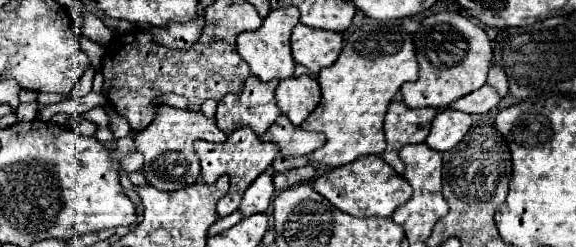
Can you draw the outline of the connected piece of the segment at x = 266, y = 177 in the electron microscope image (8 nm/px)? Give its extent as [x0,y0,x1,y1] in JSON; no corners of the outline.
[239,168,275,216]

